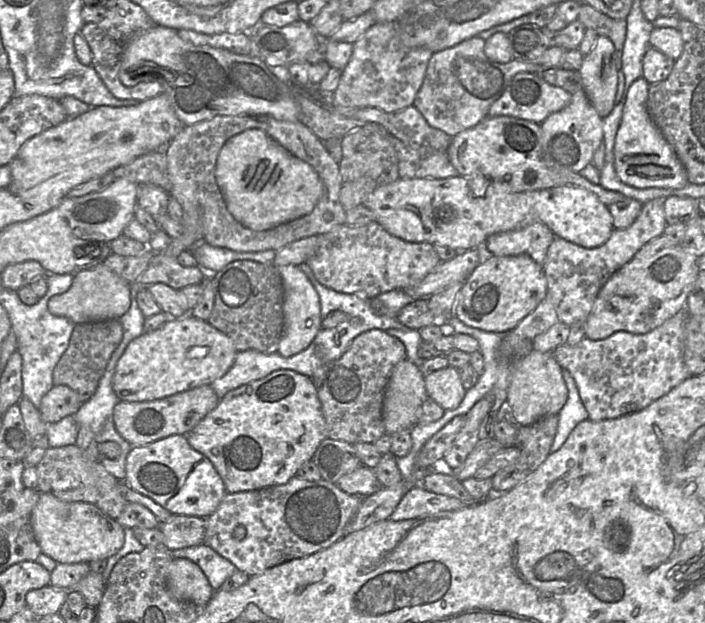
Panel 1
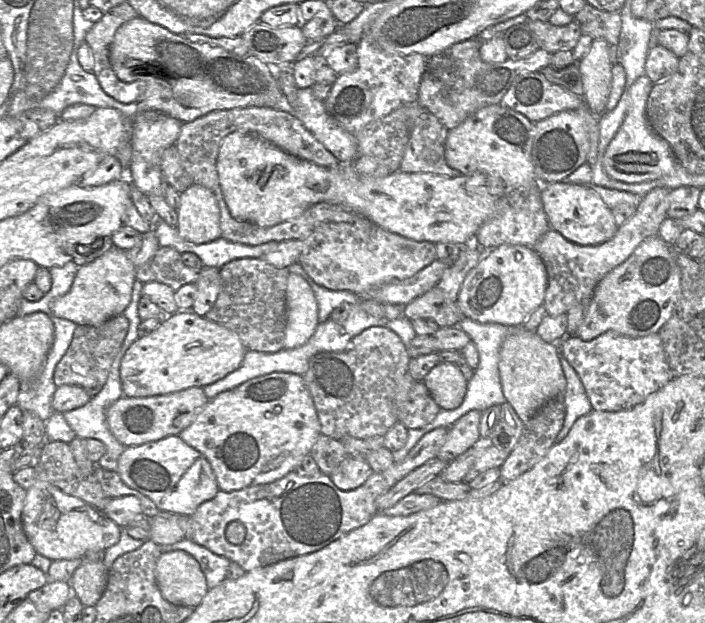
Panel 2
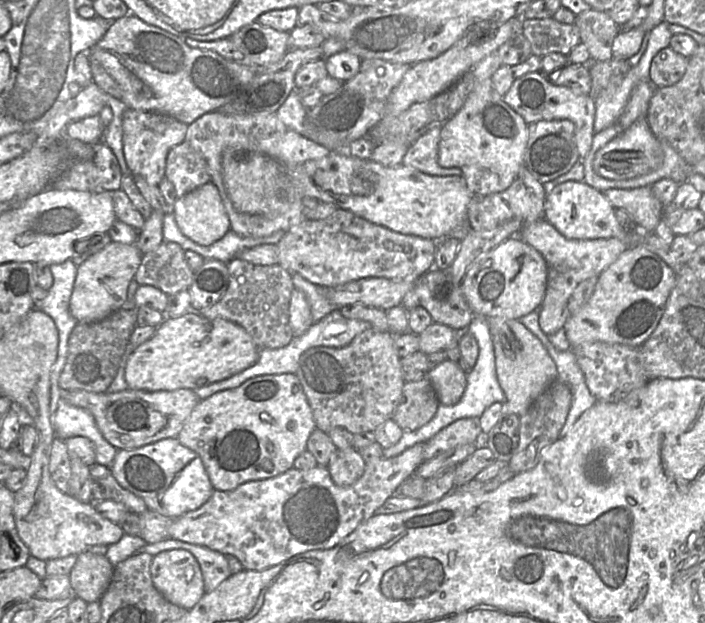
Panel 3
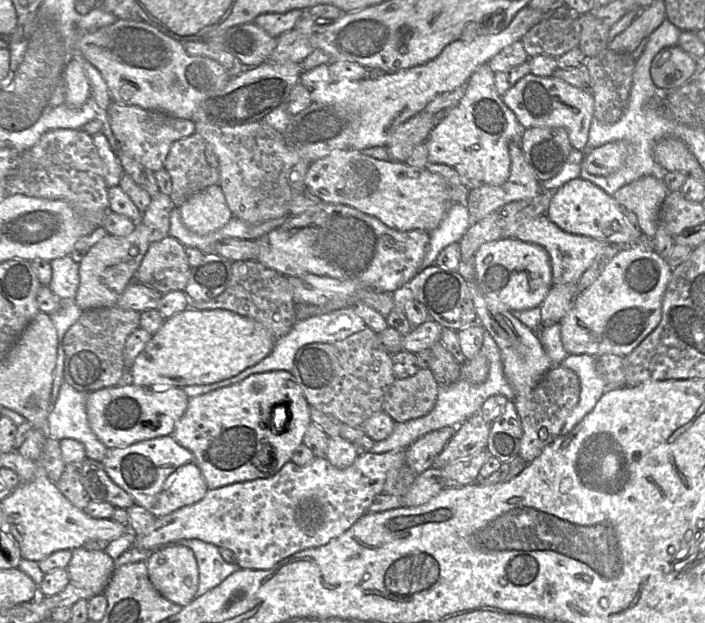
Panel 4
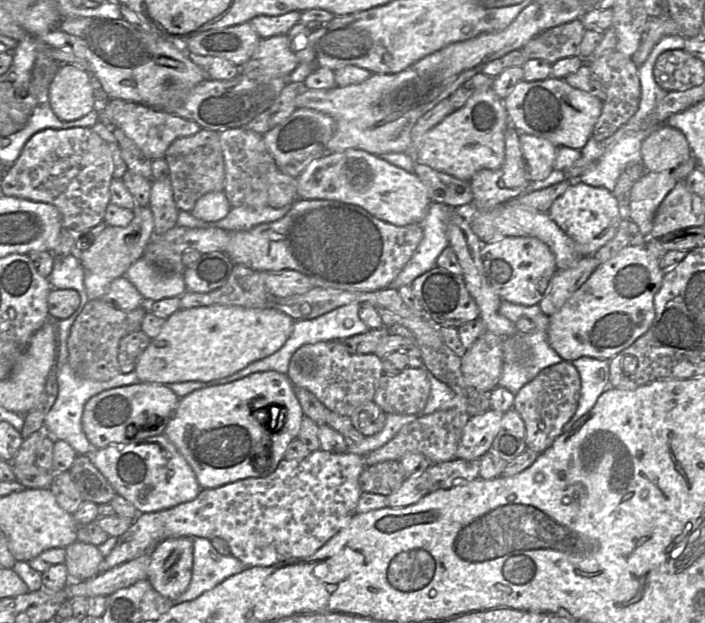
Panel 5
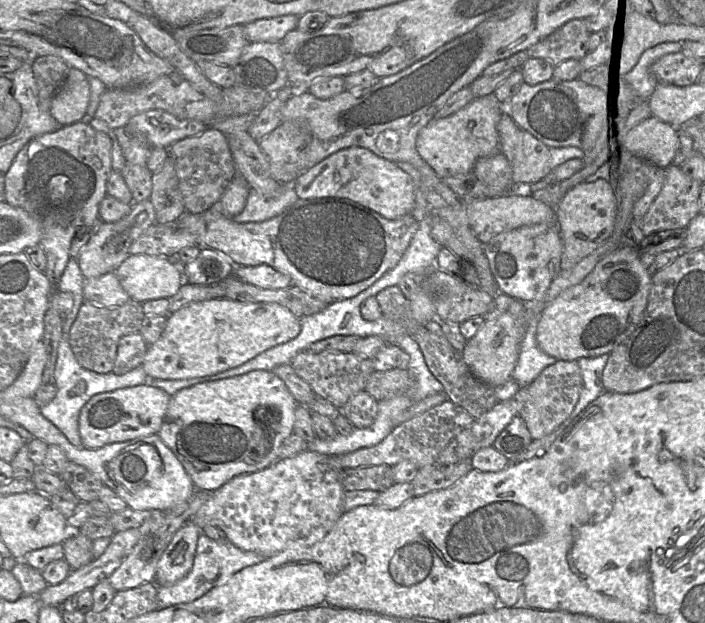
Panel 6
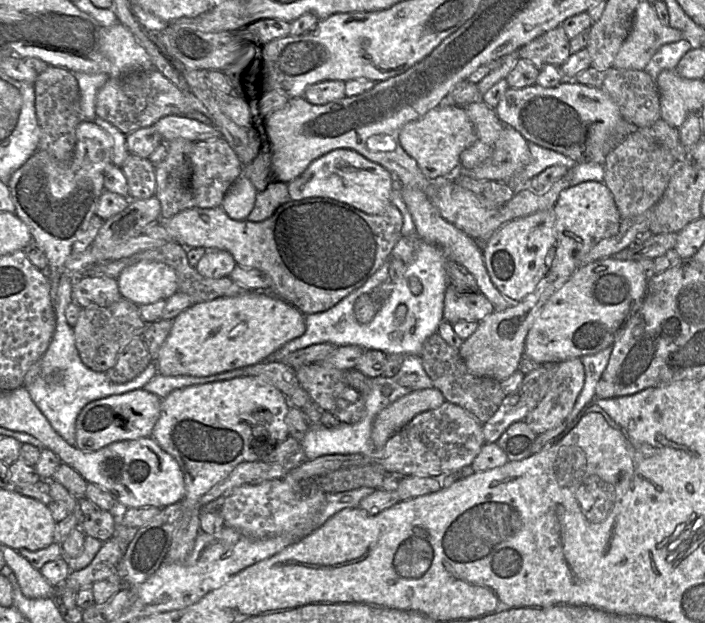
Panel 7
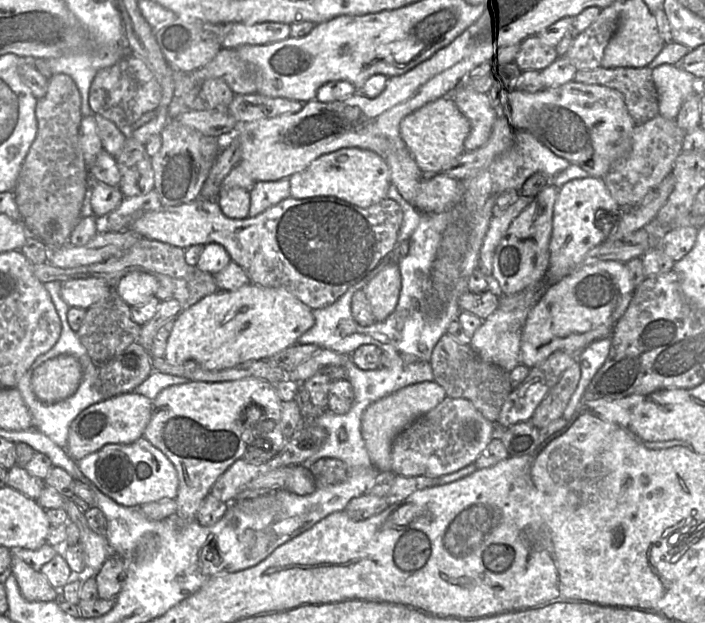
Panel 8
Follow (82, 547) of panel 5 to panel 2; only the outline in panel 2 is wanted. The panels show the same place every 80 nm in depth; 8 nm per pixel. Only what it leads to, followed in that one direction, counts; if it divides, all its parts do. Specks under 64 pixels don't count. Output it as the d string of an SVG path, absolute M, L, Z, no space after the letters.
M83 560L83 563L74 571L70 585L72 594L78 597L84 606L95 606L102 597L108 580L109 569L103 561Z

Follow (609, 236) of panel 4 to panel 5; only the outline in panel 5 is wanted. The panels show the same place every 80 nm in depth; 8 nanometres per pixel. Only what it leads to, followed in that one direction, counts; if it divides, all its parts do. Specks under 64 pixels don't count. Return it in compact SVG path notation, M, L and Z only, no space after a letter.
M579 182L569 185L550 206L547 212L557 226L577 245L580 254L593 255L616 234L621 216L619 205L613 194L603 187L595 187Z

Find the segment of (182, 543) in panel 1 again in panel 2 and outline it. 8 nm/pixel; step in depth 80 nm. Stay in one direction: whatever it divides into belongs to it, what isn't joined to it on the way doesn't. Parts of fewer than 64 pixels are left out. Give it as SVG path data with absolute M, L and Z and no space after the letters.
M159 512L150 519L150 540L158 545L174 544L186 539L190 516L170 512Z

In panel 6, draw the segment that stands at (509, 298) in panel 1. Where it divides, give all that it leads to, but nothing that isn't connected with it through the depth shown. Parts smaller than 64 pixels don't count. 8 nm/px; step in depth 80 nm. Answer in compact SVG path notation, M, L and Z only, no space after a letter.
M553 223L523 226L501 233L483 245L491 273L501 293L523 303L543 301L551 282L561 271L563 242Z

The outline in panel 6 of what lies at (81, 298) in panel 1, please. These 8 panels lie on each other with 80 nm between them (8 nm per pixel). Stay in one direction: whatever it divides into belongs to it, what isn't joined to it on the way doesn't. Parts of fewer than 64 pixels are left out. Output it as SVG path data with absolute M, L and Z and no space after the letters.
M150 199L131 204L130 212L112 223L102 223L98 232L91 237L82 249L77 261L85 279L98 277L106 273L114 273L130 256L130 246L156 221L155 210Z

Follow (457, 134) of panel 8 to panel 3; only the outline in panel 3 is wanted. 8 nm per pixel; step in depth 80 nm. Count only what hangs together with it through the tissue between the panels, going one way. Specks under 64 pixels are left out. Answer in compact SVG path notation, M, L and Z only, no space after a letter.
M496 50L473 67L472 91L462 108L448 119L441 130L439 164L445 168L459 168L474 196L505 191L525 166L529 125L493 88L492 76L501 65Z

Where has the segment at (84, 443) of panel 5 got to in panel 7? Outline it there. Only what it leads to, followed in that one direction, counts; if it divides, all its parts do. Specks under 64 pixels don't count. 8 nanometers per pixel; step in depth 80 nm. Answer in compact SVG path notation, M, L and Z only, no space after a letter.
M67 271L61 277L57 288L57 325L51 344L39 360L40 371L32 381L25 385L32 400L47 418L53 429L71 446L76 445L76 421L81 410L90 402L112 395L123 394L143 387L158 373L156 365L151 362L147 368L133 380L116 384L105 372L97 372L88 368L81 360L75 344L73 328L66 320L66 309L73 302L71 281Z

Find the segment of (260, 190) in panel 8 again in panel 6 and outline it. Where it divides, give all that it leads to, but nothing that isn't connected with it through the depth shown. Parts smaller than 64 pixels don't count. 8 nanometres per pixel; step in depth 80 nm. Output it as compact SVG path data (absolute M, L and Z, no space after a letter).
M283 184L281 193L275 198L267 198L250 189L243 211L232 220L237 223L258 223L272 219L298 200L292 184Z

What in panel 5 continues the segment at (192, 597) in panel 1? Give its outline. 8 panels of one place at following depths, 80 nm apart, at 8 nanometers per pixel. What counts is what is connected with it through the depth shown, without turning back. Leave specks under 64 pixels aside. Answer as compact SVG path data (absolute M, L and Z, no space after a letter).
M176 537L159 543L151 550L147 579L153 588L170 600L188 588L193 569L193 538Z

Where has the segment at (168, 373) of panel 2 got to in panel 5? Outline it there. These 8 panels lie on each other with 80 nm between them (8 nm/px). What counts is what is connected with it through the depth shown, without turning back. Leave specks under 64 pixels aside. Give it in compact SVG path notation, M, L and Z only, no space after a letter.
M211 305L180 309L165 320L159 334L151 339L137 361L135 372L139 382L157 385L224 378L278 351L290 337L293 326L294 320L275 308Z

